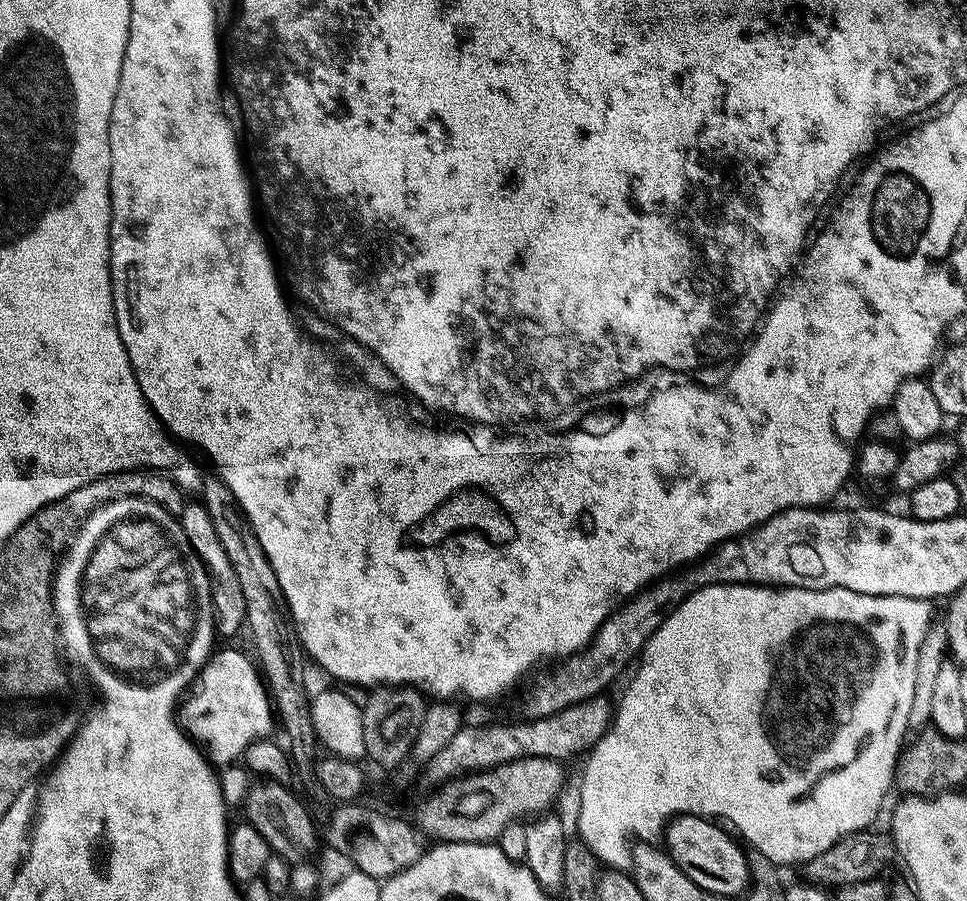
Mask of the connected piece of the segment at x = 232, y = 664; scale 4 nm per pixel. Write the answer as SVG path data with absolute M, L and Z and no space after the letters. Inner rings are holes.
M236 648L213 651L178 705L178 723L184 729L185 736L199 746L209 761L216 766L235 765L252 743L271 737L274 732L272 722L274 726L274 707L265 681L257 665L252 660L248 661Z

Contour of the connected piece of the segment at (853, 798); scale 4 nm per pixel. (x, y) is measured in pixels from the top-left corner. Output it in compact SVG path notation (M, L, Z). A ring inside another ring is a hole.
M707 584L707 586L706 586L706 587L704 587L704 588L697 588L697 589L696 589L696 591L695 591L695 592L693 592L693 593L691 593L691 594L689 594L689 595L687 595L687 596L685 596L685 597L684 597L684 599L683 599L683 600L681 600L681 601L679 601L679 603L677 603L677 604L676 604L676 605L675 605L675 607L673 607L673 608L676 608L676 609L674 609L674 610L673 610L673 612L672 612L672 613L670 613L670 614L669 614L669 616L668 616L668 617L666 617L666 618L665 618L665 620L664 620L664 621L662 621L662 622L661 622L661 624L660 624L660 621L659 621L659 624L658 624L658 627L657 627L657 628L656 628L656 629L655 629L655 631L653 631L653 634L652 634L652 636L651 636L651 637L650 637L650 639L649 639L649 640L647 640L647 641L646 641L646 642L645 642L645 643L644 643L644 647L643 647L643 649L642 649L642 651L641 651L641 652L640 652L640 653L639 653L639 656L638 656L638 661L639 661L639 660L640 660L640 665L638 665L638 666L637 666L637 668L636 668L636 673L634 673L634 674L633 674L633 676L632 676L632 681L630 681L630 682L629 682L629 684L628 684L628 689L626 689L626 690L625 690L625 692L624 692L624 697L622 697L622 698L621 698L621 700L620 700L620 704L619 704L619 700L618 700L618 707L617 707L617 708L616 708L616 709L615 709L615 712L614 712L614 719L613 719L613 721L612 721L612 723L611 723L611 724L609 724L609 725L608 725L608 733L607 733L607 734L605 734L605 735L604 735L604 737L603 737L603 738L601 738L601 740L599 740L599 741L598 741L598 743L596 743L596 745L595 745L595 746L594 746L594 747L592 747L592 748L591 748L591 749L590 749L590 751L589 751L589 752L588 752L588 753L587 753L587 756L586 756L586 759L588 759L588 765L586 765L586 766L585 766L585 768L584 768L584 777L582 777L582 778L581 778L581 780L578 780L578 787L579 787L579 788L580 788L580 790L581 790L581 813L580 813L580 815L578 815L578 826L577 826L577 833L578 833L578 836L579 836L579 839L580 839L580 840L581 840L581 841L583 841L583 843L584 843L584 845L585 845L585 846L586 846L586 847L588 847L588 848L589 848L589 849L590 849L590 851L591 851L591 852L592 852L592 853L593 853L593 855L595 855L595 856L596 856L596 859L597 859L597 861L600 861L600 862L603 862L603 863L604 863L604 860L605 860L605 862L606 862L606 863L608 863L608 864L605 864L605 865L608 865L608 866L620 866L620 865L623 865L623 864L620 864L620 863L622 863L622 862L623 862L623 860L624 860L624 863L625 863L625 861L627 861L627 860L628 860L628 859L629 859L629 856L630 856L630 843L629 843L629 844L628 844L628 839L630 839L630 838L631 838L631 836L637 836L637 838L638 838L638 839L640 839L640 840L637 840L637 841L640 841L640 842L656 842L656 841L659 841L659 840L660 840L660 839L661 839L661 837L663 837L663 835L664 835L664 829L665 829L665 828L667 828L667 827L668 827L668 821L669 821L669 820L671 820L671 819L672 819L672 817L674 817L674 816L706 816L706 817L709 817L709 818L711 818L711 819L712 819L712 820L713 820L713 821L716 821L716 822L723 822L723 823L724 823L724 824L725 824L725 825L728 825L728 824L733 824L733 826L732 826L732 825L728 825L728 826L731 826L731 827L732 827L732 828L733 828L733 829L735 829L735 831L736 831L736 832L737 832L737 833L738 833L738 836L739 836L739 839L740 839L740 840L741 840L741 841L743 841L743 843L744 843L744 844L745 844L745 845L748 845L748 846L751 846L751 847L753 847L753 848L757 848L757 849L758 849L758 850L759 850L759 852L761 852L761 854L762 854L762 855L763 855L763 856L765 856L765 857L766 857L766 858L770 858L770 862L771 862L771 863L772 863L772 864L774 864L774 865L777 865L777 866L783 866L783 864L800 864L800 866L804 866L804 865L807 865L807 863L808 863L808 861L810 861L810 860L813 860L813 859L814 859L814 858L818 858L818 857L819 857L819 856L820 856L820 855L822 855L822 853L824 853L824 852L825 852L825 851L826 851L826 850L830 850L830 849L831 849L831 848L833 848L833 846L834 846L834 845L835 845L835 844L838 844L838 843L840 843L840 841L842 841L842 840L847 840L847 839L848 839L848 837L850 837L850 836L854 836L854 835L856 835L856 833L857 833L857 832L863 832L863 831L865 831L865 829L867 829L867 828L868 828L868 827L869 827L869 825L871 825L871 824L868 824L868 823L870 823L870 822L871 822L871 820L872 820L872 819L874 819L874 818L875 818L875 816L876 816L876 815L878 815L878 814L879 814L879 812L880 812L880 807L882 807L882 806L883 806L883 804L884 804L884 795L886 795L886 794L887 794L887 792L888 792L888 787L890 787L890 788L892 788L892 787L893 787L893 784L894 784L894 777L895 777L895 775L896 775L896 773L897 773L897 761L898 761L898 749L897 749L897 750L896 750L896 747L898 747L898 746L899 746L899 744L900 744L900 739L902 739L902 738L903 738L903 736L904 736L904 735L909 735L909 732L910 732L910 729L909 729L909 728L908 728L908 726L907 726L907 719L908 719L908 717L909 717L909 713L910 713L910 706L912 706L912 703L913 703L913 699L912 699L912 697L911 697L911 696L910 696L910 694L904 694L904 695L903 695L903 697L902 697L902 698L901 698L901 700L900 700L900 680L904 680L904 679L906 679L906 680L905 680L905 681L907 681L907 680L908 680L908 679L909 679L909 676L910 676L910 674L912 674L912 673L913 673L913 672L914 672L914 671L915 671L915 669L916 669L916 663L917 663L917 662L918 662L918 654L919 654L919 647L920 647L920 646L922 646L922 644L923 644L923 636L924 636L924 632L925 632L925 631L927 631L927 629L928 629L928 627L929 627L929 625L930 625L930 617L929 617L929 618L928 618L928 608L930 608L930 604L929 604L929 601L926 601L926 600L919 600L919 599L918 599L918 598L906 598L906 597L905 597L905 596L866 596L866 595L864 595L864 594L862 594L862 593L858 593L858 592L851 592L851 591L850 591L850 590L848 590L848 589L846 589L846 588L786 588L786 587L783 587L783 586L753 586L753 585L750 585L750 584ZM794 622L800 622L800 624L806 624L806 628L792 628L792 624L794 624Z

